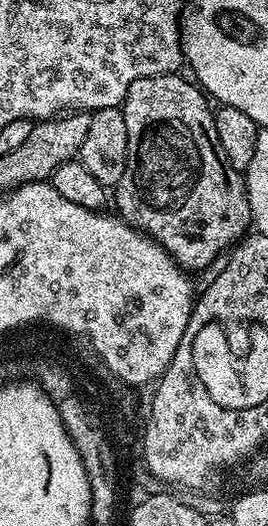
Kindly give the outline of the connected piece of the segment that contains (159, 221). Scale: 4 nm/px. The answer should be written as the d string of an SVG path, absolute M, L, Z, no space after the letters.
M163 73L157 77L134 79L134 83L130 83L122 106L128 136L128 158L126 159L126 171L114 187L114 205L116 201L115 212L123 217L133 229L139 229L140 232L155 239L185 271L193 271L192 269L206 268L220 252L223 254L231 250L236 242L249 232L252 225L252 212L248 202L248 188L244 185L245 174L231 165L226 159L226 151L222 151L222 143L218 143L218 127L214 127L216 115L209 98L187 76L186 78L180 76L176 73Z

